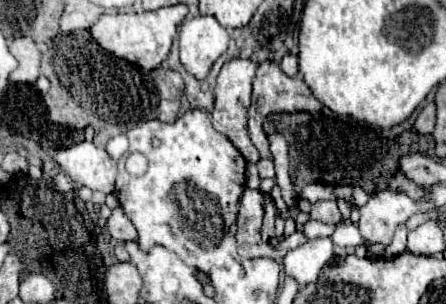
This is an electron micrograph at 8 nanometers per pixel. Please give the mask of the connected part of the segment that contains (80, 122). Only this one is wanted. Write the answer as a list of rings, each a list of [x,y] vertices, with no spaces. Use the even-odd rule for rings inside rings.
[[[75,30],[71,34],[59,36],[45,52],[41,72],[51,82],[51,88],[45,96],[51,122],[71,128],[85,128],[91,124],[97,130],[95,144],[101,148],[105,148],[113,136],[129,132],[141,120],[141,112],[147,118],[173,122],[179,114],[185,90],[181,74],[163,68],[151,72],[151,82],[145,90],[139,66],[127,64],[123,58],[103,50],[91,38],[89,30]]]

